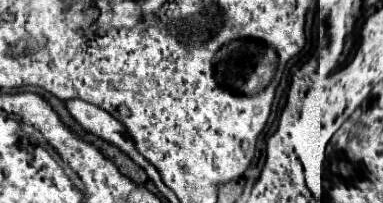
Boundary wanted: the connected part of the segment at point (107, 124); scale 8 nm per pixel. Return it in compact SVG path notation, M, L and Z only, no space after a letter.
M80 99L66 101L66 109L84 131L100 137L102 141L106 141L106 143L118 147L122 153L126 153L136 165L140 165L146 171L146 175L152 183L160 181L160 175L156 173L156 169L152 169L148 165L148 161L144 161L144 157L140 157L136 153L136 149L132 149L132 141L128 141L128 137L124 137L124 127L120 127L120 123L110 113L104 113L104 109L98 109L96 105L92 107L90 103L84 103Z

